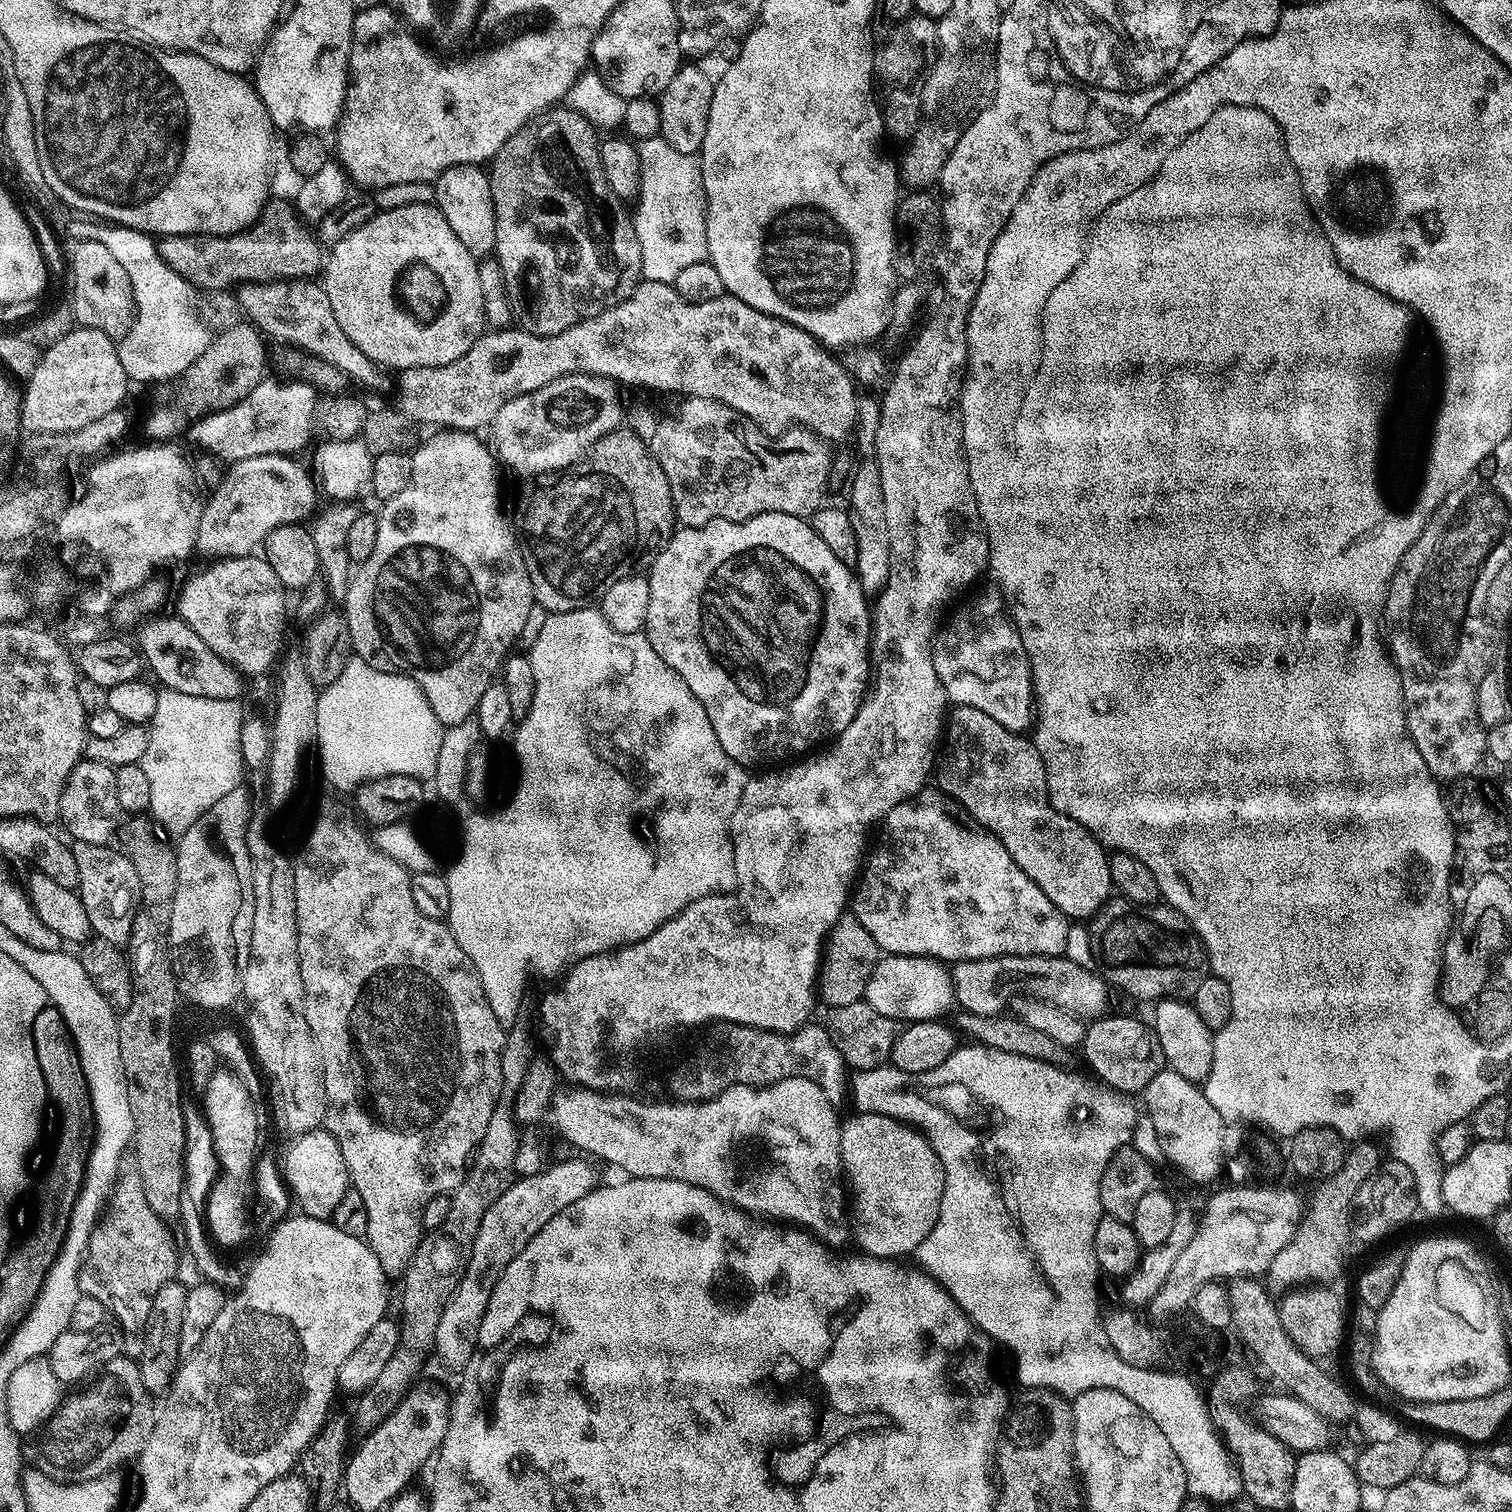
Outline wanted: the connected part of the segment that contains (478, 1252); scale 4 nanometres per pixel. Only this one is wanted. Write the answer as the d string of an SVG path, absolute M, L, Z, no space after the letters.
M584 1158L576 1159L580 1160L564 1160L549 1168L548 1165L541 1167L539 1172L529 1176L521 1175L512 1181L502 1198L498 1198L498 1202L486 1210L470 1250L466 1274L462 1282L458 1282L458 1290L454 1290L450 1302L446 1302L446 1310L442 1310L442 1319L438 1322L438 1334L434 1334L434 1360L446 1371L463 1373L472 1355L478 1351L476 1343L486 1306L490 1306L490 1294L494 1294L494 1286L498 1286L498 1278L502 1278L506 1266L510 1266L510 1262L514 1262L514 1258L526 1250L530 1238L534 1238L534 1234L538 1234L538 1230L542 1230L550 1218L566 1210L566 1206L574 1206L578 1198L586 1198L586 1194L598 1187L597 1165Z

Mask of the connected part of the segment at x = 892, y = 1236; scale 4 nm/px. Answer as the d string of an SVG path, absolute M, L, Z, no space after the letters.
M857 1111L856 1116L845 1119L840 1126L840 1167L850 1201L850 1236L861 1253L885 1258L908 1258L934 1230L938 1222L939 1207L944 1197L942 1164L935 1156L926 1136L915 1127L894 1117L877 1112Z

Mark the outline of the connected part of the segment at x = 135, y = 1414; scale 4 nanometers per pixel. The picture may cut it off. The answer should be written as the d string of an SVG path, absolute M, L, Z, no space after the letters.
M120 1355L102 1367L85 1383L77 1387L77 1392L70 1391L63 1397L56 1408L56 1412L42 1427L44 1441L40 1444L40 1452L44 1457L38 1461L40 1471L50 1478L62 1480L66 1484L77 1484L83 1480L93 1480L99 1476L107 1476L119 1464L127 1460L135 1461L150 1442L150 1434L154 1434L154 1408L152 1412L153 1397L146 1390L142 1382L139 1363L135 1359L127 1360L127 1355Z

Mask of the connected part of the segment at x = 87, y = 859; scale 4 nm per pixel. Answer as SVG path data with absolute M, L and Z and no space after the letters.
M72 844L74 862L78 862L78 882L76 888L82 906L86 906L86 915L90 918L93 933L99 939L111 944L127 945L130 930L134 926L134 914L140 904L140 887L138 886L138 873L134 871L134 862L119 847L112 848L108 844Z

